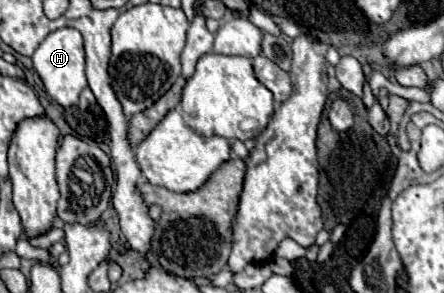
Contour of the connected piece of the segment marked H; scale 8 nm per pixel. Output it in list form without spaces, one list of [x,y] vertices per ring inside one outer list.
[[[59,28],[51,32],[35,50],[31,56],[33,68],[37,70],[39,78],[43,80],[47,94],[61,104],[63,108],[75,106],[79,102],[81,90],[87,86],[85,80],[85,52],[83,52],[83,38],[81,32],[75,28]]]

